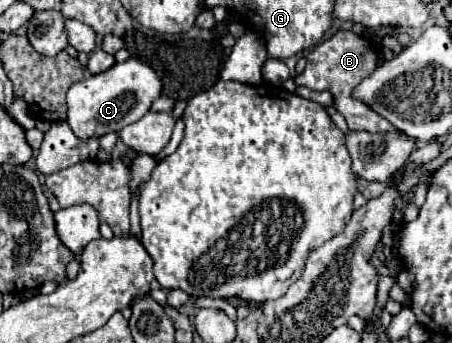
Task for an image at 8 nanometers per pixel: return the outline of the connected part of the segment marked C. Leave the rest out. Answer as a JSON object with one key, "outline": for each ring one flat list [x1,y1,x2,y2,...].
{"outline":[[129,58,121,64,113,64,109,70,89,76,73,84,67,92,67,124,77,138,103,136,107,132,119,132,123,126,133,124,145,112,149,112,153,100,161,96,161,78,151,66,137,58]]}

